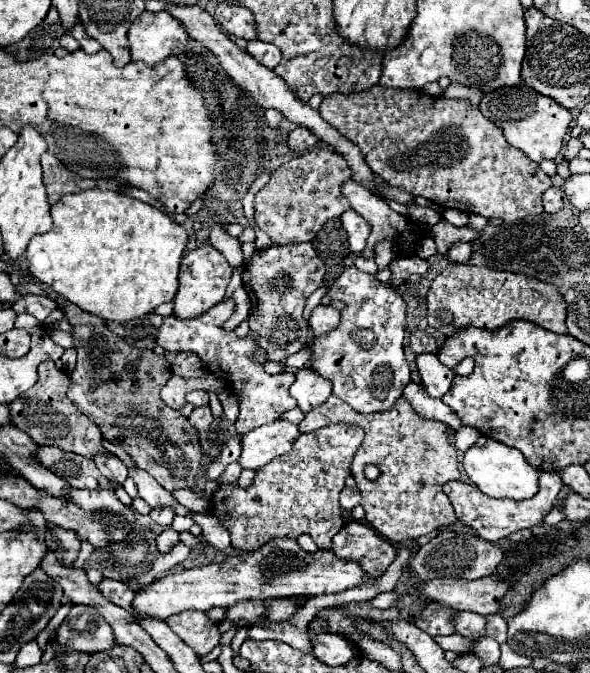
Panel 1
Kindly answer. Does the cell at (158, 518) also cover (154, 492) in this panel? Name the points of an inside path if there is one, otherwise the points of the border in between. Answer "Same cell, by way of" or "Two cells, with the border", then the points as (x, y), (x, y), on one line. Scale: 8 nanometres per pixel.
Two cells, with the border (152, 509), (158, 508), (159, 506), (172, 506), (176, 510), (176, 514)

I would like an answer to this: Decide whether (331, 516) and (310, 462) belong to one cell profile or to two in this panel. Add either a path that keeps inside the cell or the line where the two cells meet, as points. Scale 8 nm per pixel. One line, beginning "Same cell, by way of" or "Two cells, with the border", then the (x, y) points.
Same cell, by way of (319, 505), (306, 493)

